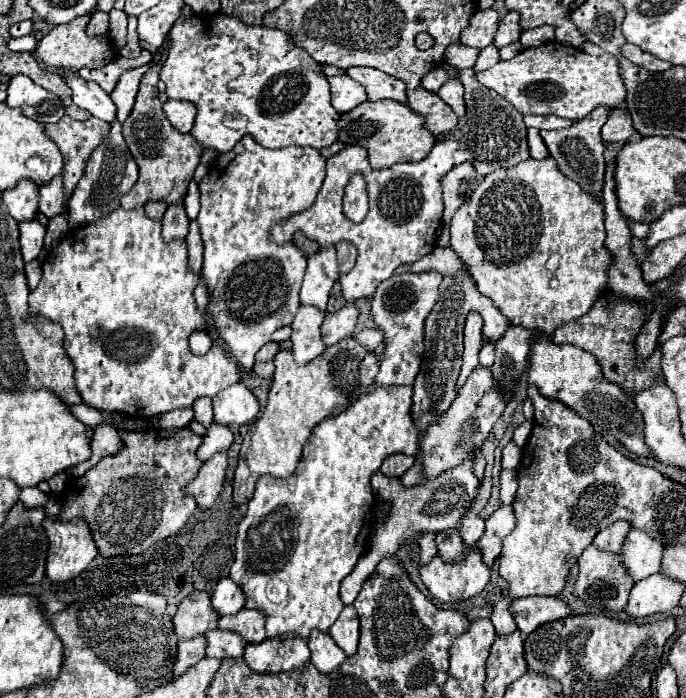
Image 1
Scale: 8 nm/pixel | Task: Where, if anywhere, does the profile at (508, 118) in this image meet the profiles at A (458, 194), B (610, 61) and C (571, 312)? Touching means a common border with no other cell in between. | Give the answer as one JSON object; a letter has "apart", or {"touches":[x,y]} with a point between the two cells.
{"A":{"touches":[474,170]},"B":{"touches":[498,95]},"C":{"touches":[505,167]}}

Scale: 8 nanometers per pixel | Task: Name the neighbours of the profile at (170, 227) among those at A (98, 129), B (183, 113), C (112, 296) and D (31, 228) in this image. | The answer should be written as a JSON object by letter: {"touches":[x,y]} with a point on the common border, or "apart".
{"A":"apart","B":"apart","C":{"touches":[163,239]},"D":"apart"}

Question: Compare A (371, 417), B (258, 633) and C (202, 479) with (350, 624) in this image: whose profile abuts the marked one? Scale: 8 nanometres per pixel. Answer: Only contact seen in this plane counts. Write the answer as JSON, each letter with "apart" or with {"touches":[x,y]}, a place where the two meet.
{"A":{"touches":[335,619]},"B":"apart","C":"apart"}

